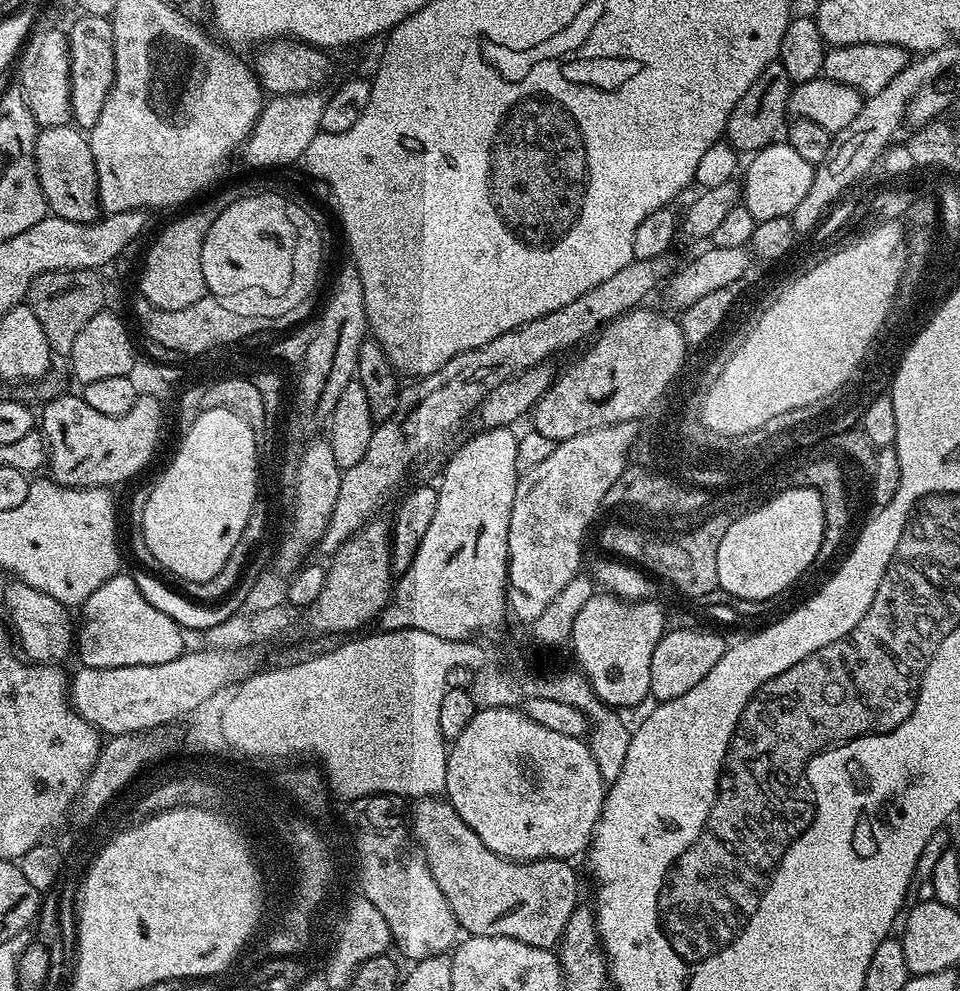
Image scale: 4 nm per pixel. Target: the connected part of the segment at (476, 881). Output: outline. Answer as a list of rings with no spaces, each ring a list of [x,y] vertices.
[[[425,796],[419,804],[420,809],[413,814],[412,820],[410,816],[410,828],[420,835],[422,859],[434,882],[438,882],[438,890],[446,894],[446,902],[450,902],[457,925],[470,936],[505,936],[530,946],[555,949],[564,939],[566,922],[570,922],[570,916],[578,907],[576,895],[580,892],[580,884],[571,868],[573,865],[567,860],[505,860],[494,854],[494,850],[490,850],[490,846],[486,846],[486,842],[458,818],[458,810],[454,810],[447,799]]]

